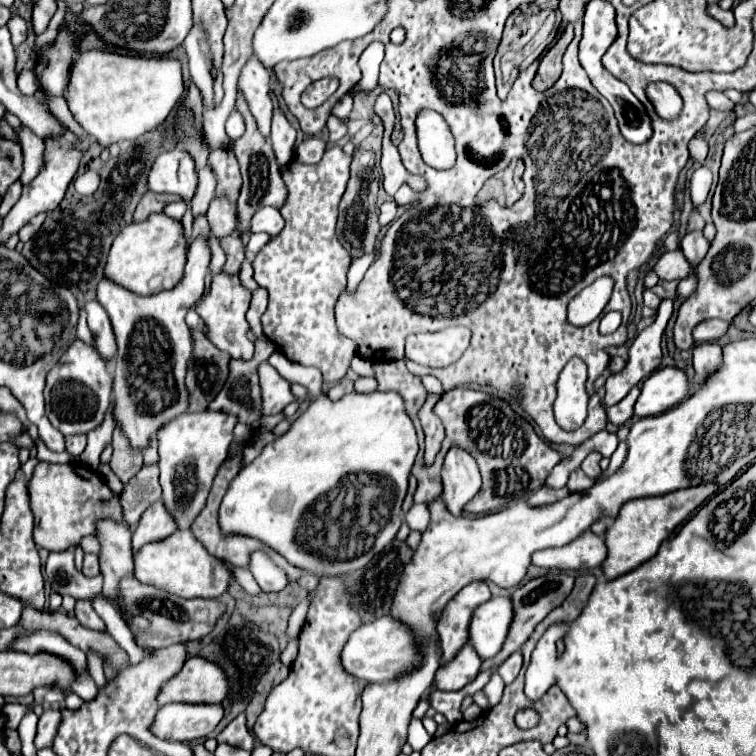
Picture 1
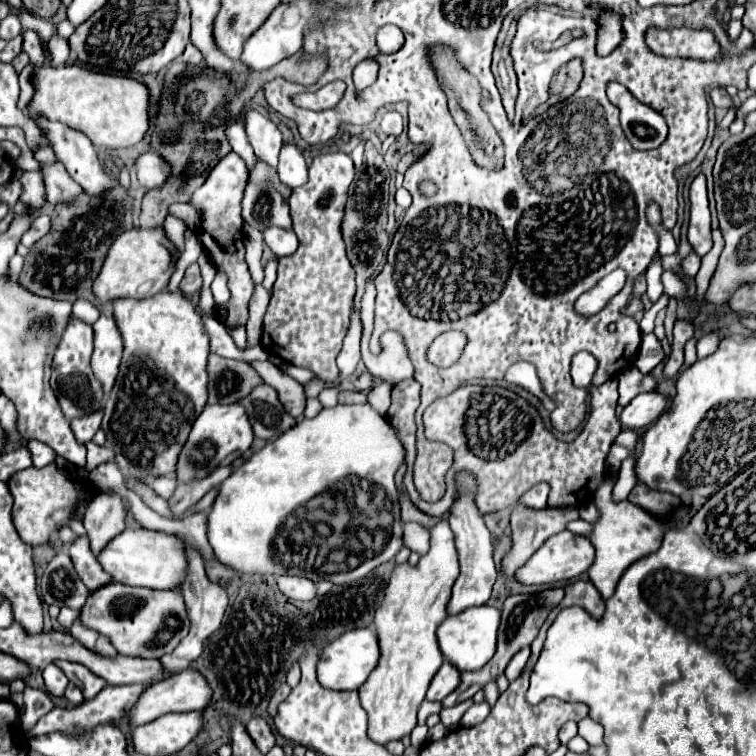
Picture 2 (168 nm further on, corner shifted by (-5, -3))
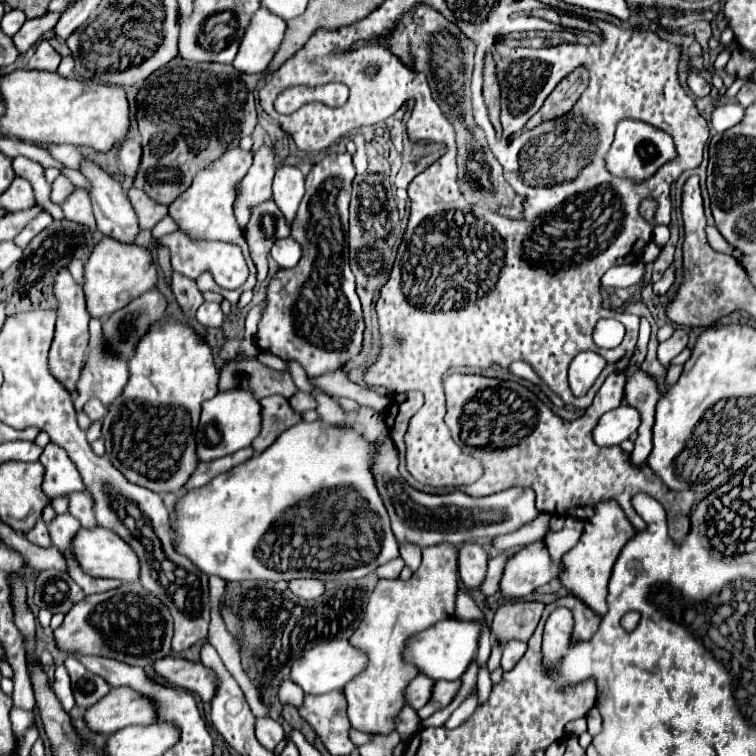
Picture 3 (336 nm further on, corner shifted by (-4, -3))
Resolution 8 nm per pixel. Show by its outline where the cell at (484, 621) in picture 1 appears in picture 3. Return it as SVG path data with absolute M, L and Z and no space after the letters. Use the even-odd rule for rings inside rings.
M453 617L443 619L435 625L431 625L429 629L419 631L419 633L411 635L411 639L407 639L405 651L403 651L403 661L411 663L421 675L427 675L433 681L439 681L439 679L455 681L465 673L471 659L475 659L479 633L481 633L481 625L475 621L457 621Z

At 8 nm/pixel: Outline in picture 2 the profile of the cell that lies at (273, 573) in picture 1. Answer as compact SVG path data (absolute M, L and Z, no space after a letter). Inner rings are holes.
M282 575L276 579L278 581L278 589L290 597L290 599L298 599L298 601L310 601L316 595L316 587L310 579L304 577L290 577L290 575Z

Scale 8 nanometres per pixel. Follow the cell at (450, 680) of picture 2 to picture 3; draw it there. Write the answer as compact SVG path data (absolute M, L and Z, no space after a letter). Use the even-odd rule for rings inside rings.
M417 675L407 685L407 691L405 691L407 705L411 705L413 709L423 707L429 701L429 697L431 697L431 687L433 687L433 681L431 679L427 679L425 675Z

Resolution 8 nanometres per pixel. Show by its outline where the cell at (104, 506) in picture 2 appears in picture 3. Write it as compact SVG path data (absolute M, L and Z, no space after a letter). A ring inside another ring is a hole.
M71 491L71 493L67 493L67 497L69 497L69 513L73 517L77 517L83 527L87 527L87 529L97 527L91 497L83 491Z

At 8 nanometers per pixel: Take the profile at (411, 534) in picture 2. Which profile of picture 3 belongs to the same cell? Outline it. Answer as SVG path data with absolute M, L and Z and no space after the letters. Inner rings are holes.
M411 543L401 545L401 559L405 561L405 565L407 565L411 571L415 571L415 569L419 567L419 563L421 563L421 547L415 547L415 545L411 545Z

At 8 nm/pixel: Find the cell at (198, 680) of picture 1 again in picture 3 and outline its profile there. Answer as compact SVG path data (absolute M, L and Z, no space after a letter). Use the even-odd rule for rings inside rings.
M117 687L91 705L83 721L93 733L111 735L129 725L151 725L155 721L155 707L141 693L129 687Z

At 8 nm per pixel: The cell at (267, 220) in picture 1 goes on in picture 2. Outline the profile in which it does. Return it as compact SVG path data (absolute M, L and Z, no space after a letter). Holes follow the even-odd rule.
M268 227L268 231L262 231L264 243L272 249L276 257L292 255L298 249L298 239L294 231L282 231L282 227Z

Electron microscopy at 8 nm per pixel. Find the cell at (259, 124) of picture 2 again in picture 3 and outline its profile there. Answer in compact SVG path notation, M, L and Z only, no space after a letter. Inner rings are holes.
M261 147L255 157L249 173L243 177L239 187L239 197L235 201L235 217L241 229L249 223L251 211L271 199L271 181L275 175L275 151L273 147Z

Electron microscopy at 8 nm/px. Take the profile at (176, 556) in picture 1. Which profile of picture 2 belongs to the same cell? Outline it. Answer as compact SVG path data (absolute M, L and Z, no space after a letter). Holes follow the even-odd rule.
M126 529L116 539L112 539L112 543L106 545L106 549L98 555L98 561L104 571L108 571L118 583L162 591L180 589L180 583L184 583L188 573L186 557L188 555L184 553L184 545L180 545L176 535L148 529Z

